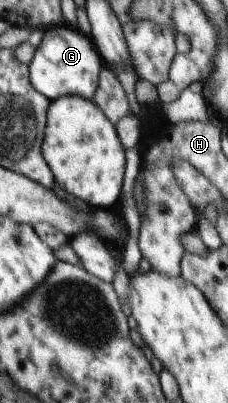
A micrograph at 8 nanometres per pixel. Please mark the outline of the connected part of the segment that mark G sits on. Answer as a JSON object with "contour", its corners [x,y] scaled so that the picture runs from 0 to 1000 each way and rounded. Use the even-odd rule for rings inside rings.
{"contour":[[[272,57],[189,74],[171,112],[118,161],[127,208],[211,251],[268,236],[346,236],[399,248],[421,221],[447,151],[408,104],[338,69]]]}

